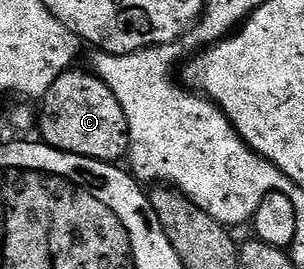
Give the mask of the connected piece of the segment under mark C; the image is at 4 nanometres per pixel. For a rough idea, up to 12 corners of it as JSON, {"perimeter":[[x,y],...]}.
{"perimeter":[[72,68],[37,106],[66,154],[118,163],[131,149],[117,96]]}

